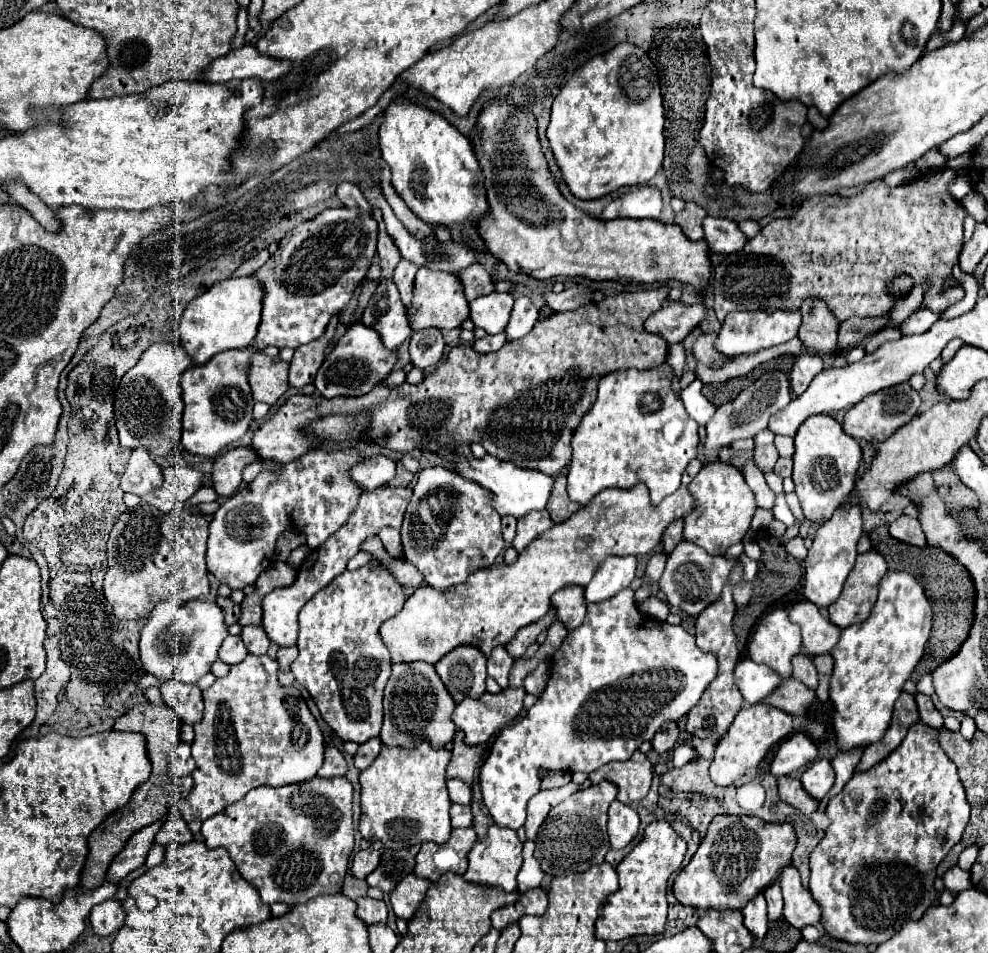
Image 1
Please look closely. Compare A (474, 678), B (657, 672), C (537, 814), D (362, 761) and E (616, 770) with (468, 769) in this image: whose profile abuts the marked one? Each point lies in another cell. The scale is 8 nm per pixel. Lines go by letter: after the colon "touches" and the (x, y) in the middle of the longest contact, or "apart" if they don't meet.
A: apart
B: touches (483, 761)
C: apart
D: apart
E: apart

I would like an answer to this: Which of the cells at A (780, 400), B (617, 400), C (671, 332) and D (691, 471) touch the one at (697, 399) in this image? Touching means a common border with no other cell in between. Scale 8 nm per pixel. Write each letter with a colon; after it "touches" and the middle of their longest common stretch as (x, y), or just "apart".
A: touches (711, 417)
B: touches (688, 413)
C: apart
D: apart

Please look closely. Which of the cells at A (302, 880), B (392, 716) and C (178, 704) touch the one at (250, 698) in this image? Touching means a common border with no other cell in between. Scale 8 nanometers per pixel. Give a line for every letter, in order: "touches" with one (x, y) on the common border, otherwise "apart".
A: touches (257, 787)
B: apart
C: touches (203, 709)

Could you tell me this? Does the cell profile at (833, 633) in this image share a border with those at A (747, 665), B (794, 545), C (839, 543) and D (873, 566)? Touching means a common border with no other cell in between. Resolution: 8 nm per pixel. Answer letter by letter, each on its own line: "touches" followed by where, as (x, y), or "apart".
A: apart
B: apart
C: touches (810, 601)
D: touches (834, 623)

